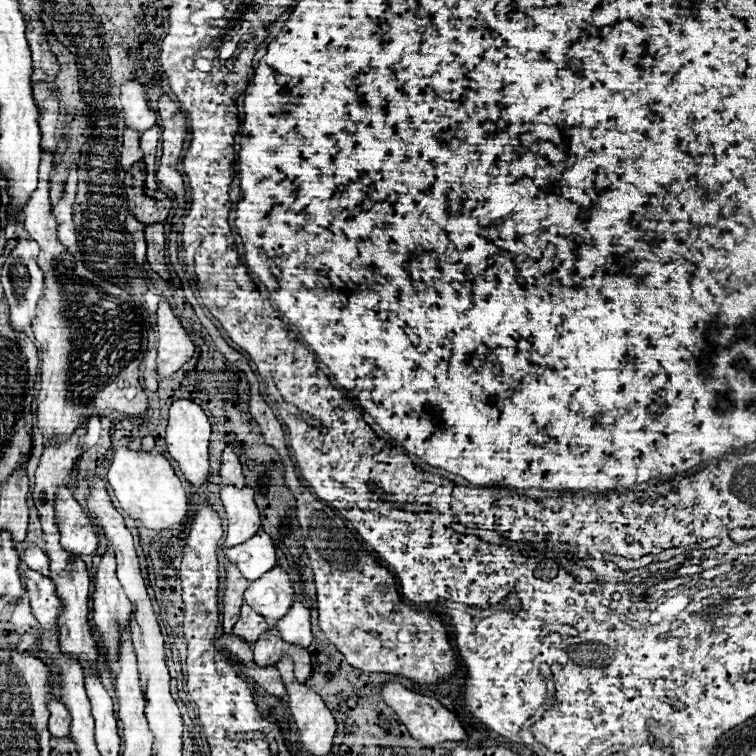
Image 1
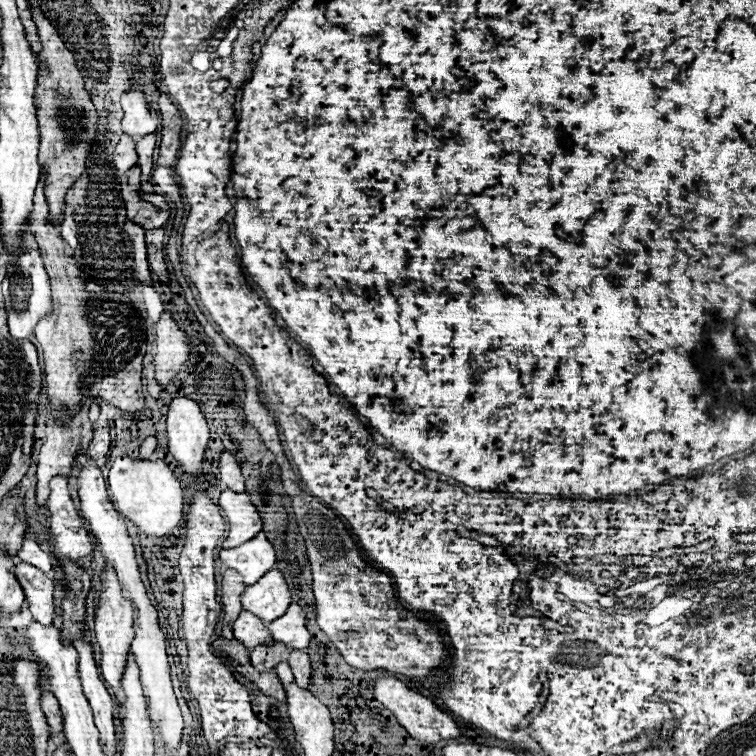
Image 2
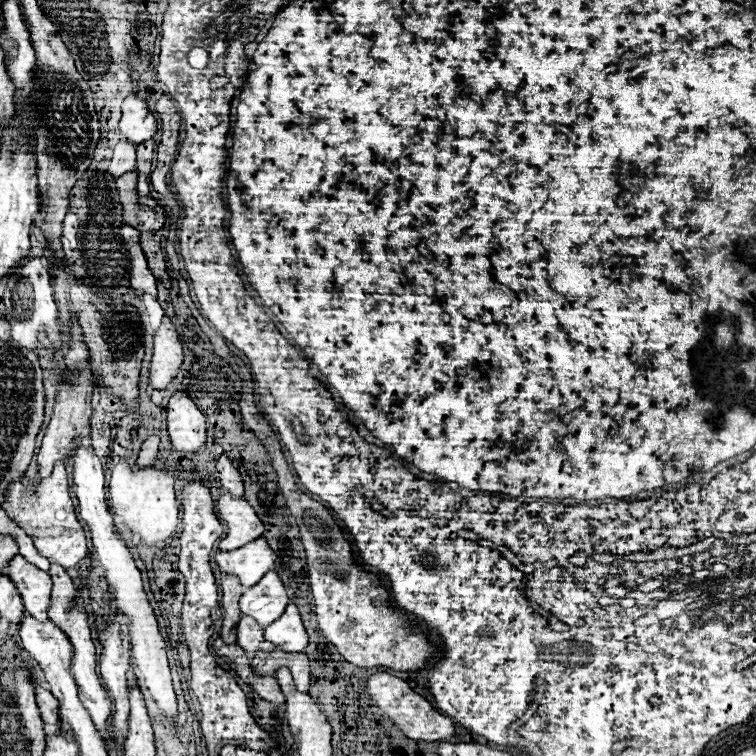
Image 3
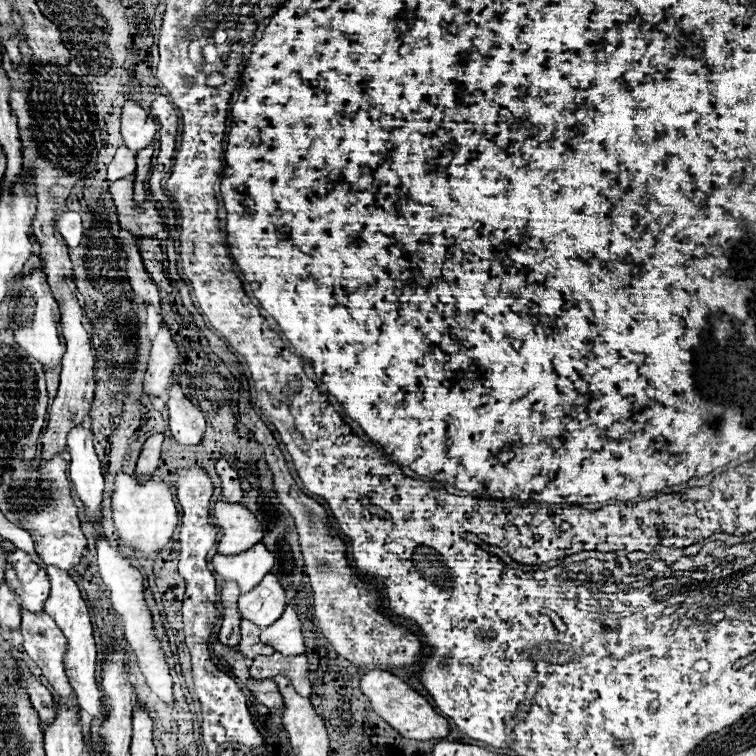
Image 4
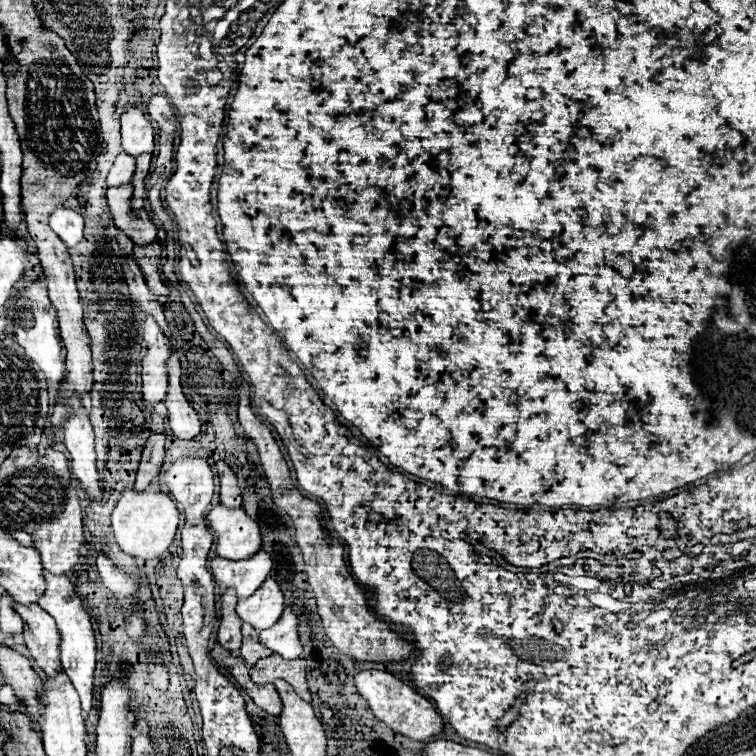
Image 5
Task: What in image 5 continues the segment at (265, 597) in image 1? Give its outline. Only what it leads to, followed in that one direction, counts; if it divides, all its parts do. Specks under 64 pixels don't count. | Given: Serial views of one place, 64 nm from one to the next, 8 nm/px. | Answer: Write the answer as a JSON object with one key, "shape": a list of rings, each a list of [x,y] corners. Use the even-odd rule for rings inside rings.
{"shape":[[[266,578],[264,584],[248,598],[238,600],[236,612],[242,622],[252,624],[256,630],[266,630],[278,622],[284,610],[284,594],[276,580]]]}

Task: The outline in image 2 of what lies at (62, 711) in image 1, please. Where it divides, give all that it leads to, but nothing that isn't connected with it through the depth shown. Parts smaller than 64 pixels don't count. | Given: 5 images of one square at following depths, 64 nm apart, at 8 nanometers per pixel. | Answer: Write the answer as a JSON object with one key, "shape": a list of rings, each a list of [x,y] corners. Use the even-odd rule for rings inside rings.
{"shape":[[[42,692],[42,710],[46,714],[46,720],[52,728],[52,734],[60,734],[64,728],[64,718],[62,718],[62,710],[58,700],[54,698],[52,692]]]}

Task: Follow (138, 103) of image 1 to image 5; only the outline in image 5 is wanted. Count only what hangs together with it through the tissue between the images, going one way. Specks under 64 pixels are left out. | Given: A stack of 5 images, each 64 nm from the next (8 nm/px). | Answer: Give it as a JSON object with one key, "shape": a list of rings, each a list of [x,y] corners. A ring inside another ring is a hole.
{"shape":[[[136,106],[128,108],[128,112],[122,114],[122,150],[132,156],[154,150],[152,122]]]}

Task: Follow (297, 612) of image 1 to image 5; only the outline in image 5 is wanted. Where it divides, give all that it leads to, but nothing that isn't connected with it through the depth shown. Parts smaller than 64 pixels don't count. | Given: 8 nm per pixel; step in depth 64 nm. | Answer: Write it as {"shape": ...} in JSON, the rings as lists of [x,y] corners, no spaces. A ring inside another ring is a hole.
{"shape":[[[290,606],[284,608],[280,620],[272,628],[260,632],[260,644],[280,654],[284,660],[300,658],[302,644],[298,638],[298,620]]]}

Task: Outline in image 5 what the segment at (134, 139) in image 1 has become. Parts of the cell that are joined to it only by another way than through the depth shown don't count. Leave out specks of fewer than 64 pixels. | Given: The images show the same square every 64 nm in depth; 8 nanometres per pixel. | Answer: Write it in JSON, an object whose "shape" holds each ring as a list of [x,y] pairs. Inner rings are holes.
{"shape":[[[120,152],[118,158],[114,160],[112,168],[110,168],[106,182],[108,182],[108,186],[118,186],[122,182],[130,182],[132,174],[134,174],[134,156]]]}

